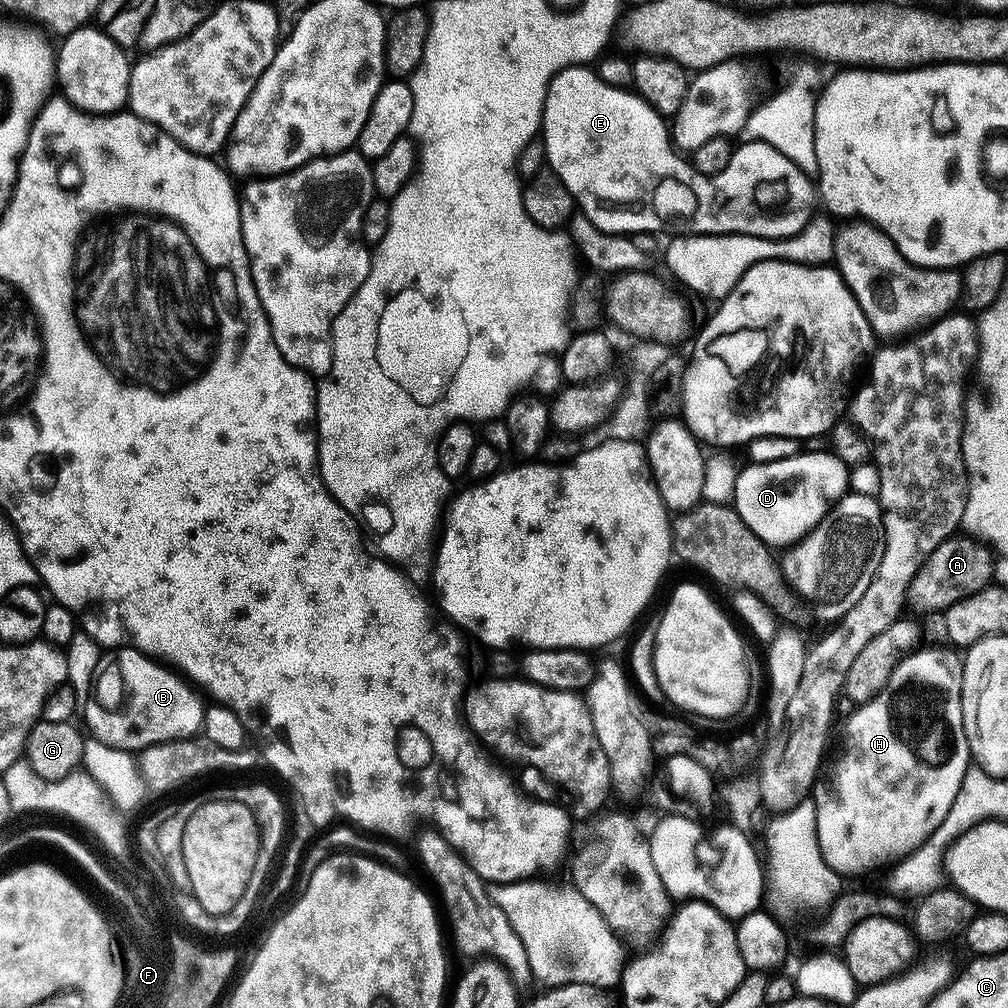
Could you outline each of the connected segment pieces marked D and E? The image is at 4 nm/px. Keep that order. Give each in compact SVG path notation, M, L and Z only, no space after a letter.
M797 451L795 456L782 458L778 462L765 464L749 463L748 468L741 467L736 473L736 485L732 500L738 515L750 530L765 544L791 546L808 535L811 528L816 528L818 522L828 513L830 502L835 502L849 491L849 465L844 464L831 451L804 452Z
M573 66L571 68L563 68L562 71L552 77L548 83L546 90L546 98L544 99L544 118L542 121L542 139L544 141L544 155L546 164L551 171L556 173L556 177L566 186L566 190L570 190L573 200L576 201L579 211L584 214L586 219L594 224L600 231L633 234L638 232L648 232L653 234L663 233L662 227L659 226L659 221L656 221L656 215L653 211L653 203L650 201L654 190L657 189L657 183L665 181L665 176L676 178L679 184L687 187L695 196L695 211L693 213L693 221L688 223L685 229L674 227L671 230L671 235L675 236L716 236L716 235L754 235L760 239L770 240L786 240L792 236L799 234L814 217L812 207L817 207L818 204L818 188L815 183L810 181L809 173L804 172L794 162L790 162L790 158L786 158L786 154L782 154L774 146L770 146L765 140L750 140L745 139L744 145L737 147L730 158L730 166L726 166L726 170L722 170L722 174L717 176L707 176L706 174L698 174L698 170L694 167L677 149L674 147L670 135L669 125L666 123L665 117L656 112L648 105L641 96L636 95L635 91L628 88L615 88L606 82L602 82L602 78L588 66Z

